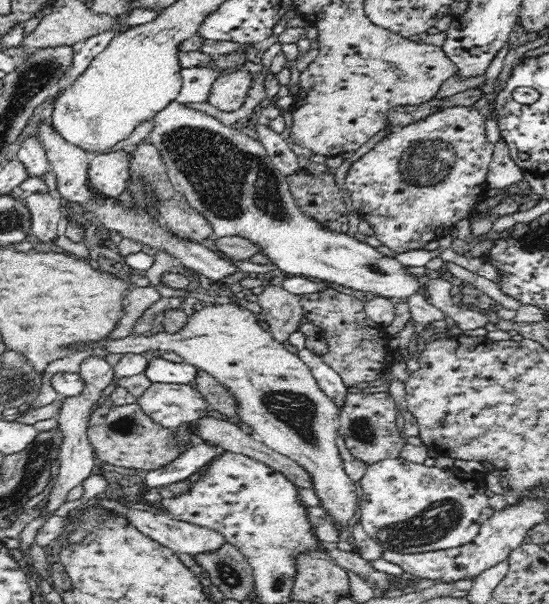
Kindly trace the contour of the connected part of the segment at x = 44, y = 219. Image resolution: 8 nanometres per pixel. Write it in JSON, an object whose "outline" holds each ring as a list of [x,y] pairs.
{"outline":[[[50,193],[30,194],[23,199],[31,215],[31,235],[39,242],[55,242],[61,216],[61,201]]]}

